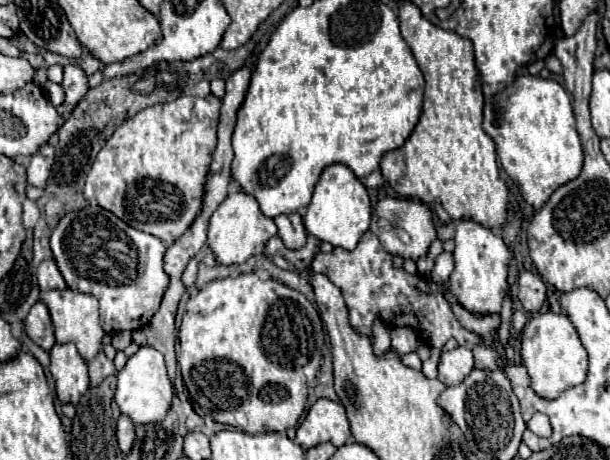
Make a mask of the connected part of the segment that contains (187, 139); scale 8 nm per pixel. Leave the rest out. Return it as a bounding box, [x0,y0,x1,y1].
[84,95,218,247]

